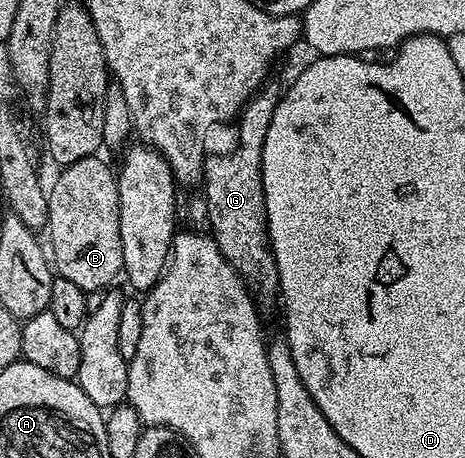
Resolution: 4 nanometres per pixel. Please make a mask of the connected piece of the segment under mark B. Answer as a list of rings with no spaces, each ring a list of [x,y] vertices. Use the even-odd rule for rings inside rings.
[[[92,155],[77,160],[65,166],[49,186],[47,197],[49,199],[49,219],[47,221],[47,232],[50,233],[50,251],[52,261],[61,277],[71,280],[76,287],[90,292],[109,288],[115,281],[117,275],[123,270],[123,247],[120,242],[119,227],[119,191],[117,176],[113,166],[111,167],[101,156]]]

